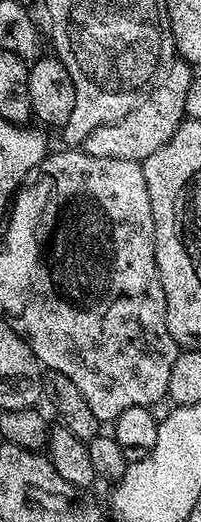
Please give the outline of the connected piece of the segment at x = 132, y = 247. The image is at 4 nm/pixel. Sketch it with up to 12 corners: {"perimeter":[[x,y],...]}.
{"perimeter":[[48,152],[51,286],[21,316],[89,411],[167,397],[142,164]]}

